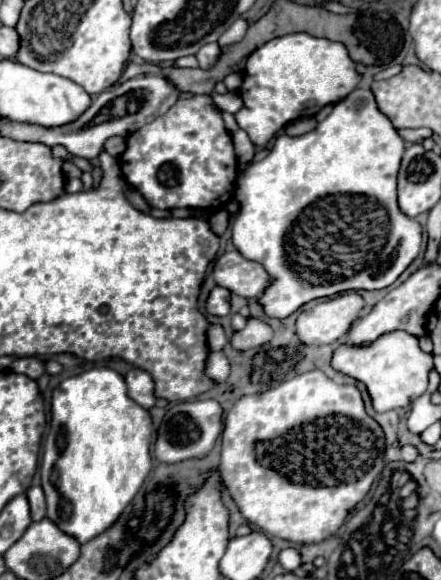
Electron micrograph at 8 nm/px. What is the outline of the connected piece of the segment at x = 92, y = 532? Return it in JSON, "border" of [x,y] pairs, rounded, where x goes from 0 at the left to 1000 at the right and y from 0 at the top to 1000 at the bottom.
{"border":[[[220,633],[138,657],[116,684],[116,729],[102,750],[93,795],[93,840],[107,860],[107,891],[138,916],[175,926],[179,936],[197,936],[247,912],[342,812],[338,757],[342,716],[288,681],[288,660],[265,640]]]}

